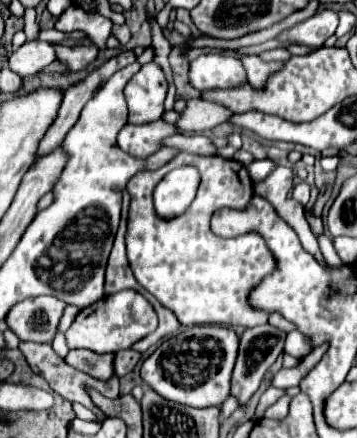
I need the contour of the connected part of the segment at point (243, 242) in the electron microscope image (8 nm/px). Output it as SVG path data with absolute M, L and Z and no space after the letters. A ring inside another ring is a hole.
M175 153L175 157L155 171L139 171L127 183L127 191L131 193L129 207L129 223L127 223L127 257L129 265L135 273L139 285L143 285L151 295L155 295L165 307L175 311L181 325L243 325L255 327L267 323L269 313L263 309L255 309L249 303L249 293L255 285L263 281L265 275L271 275L277 267L273 253L269 251L265 239L251 231L235 239L217 237L211 227L211 215L221 207L237 207L245 209L253 197L253 181L243 163L235 159L201 157L189 153ZM181 165L195 165L201 173L201 185L195 201L189 209L175 217L173 221L165 221L157 215L153 205L155 185L171 171ZM211 277L215 281L223 281L213 287L223 287L223 307L221 319L211 319Z

